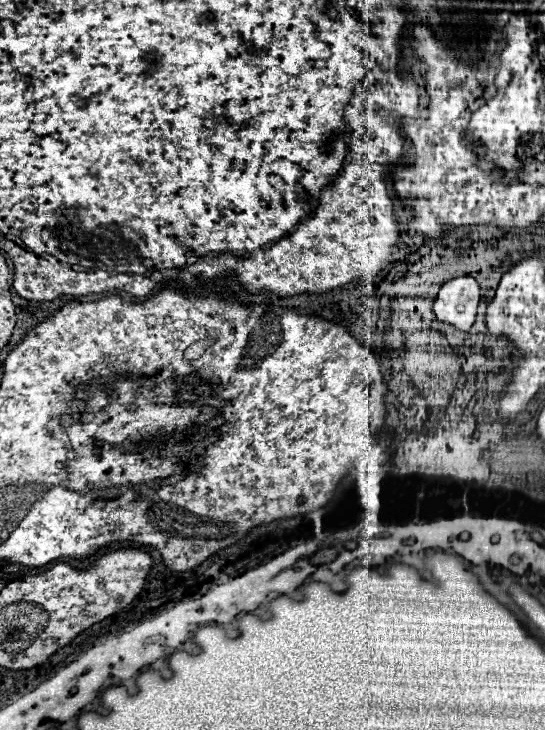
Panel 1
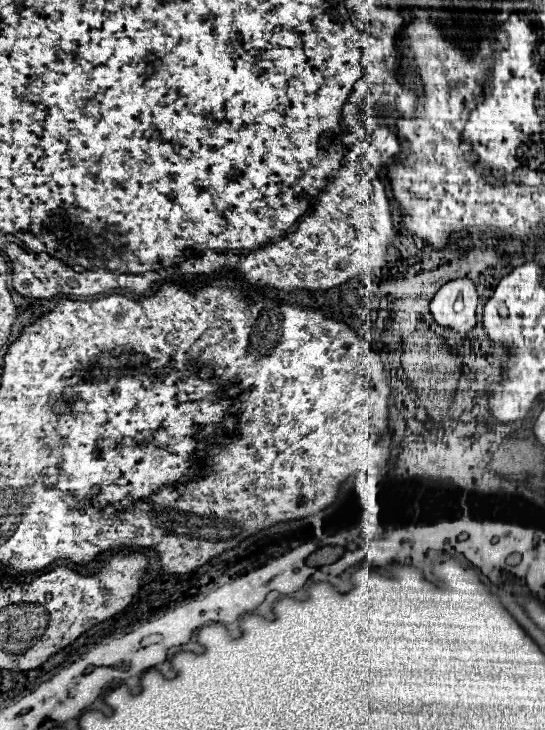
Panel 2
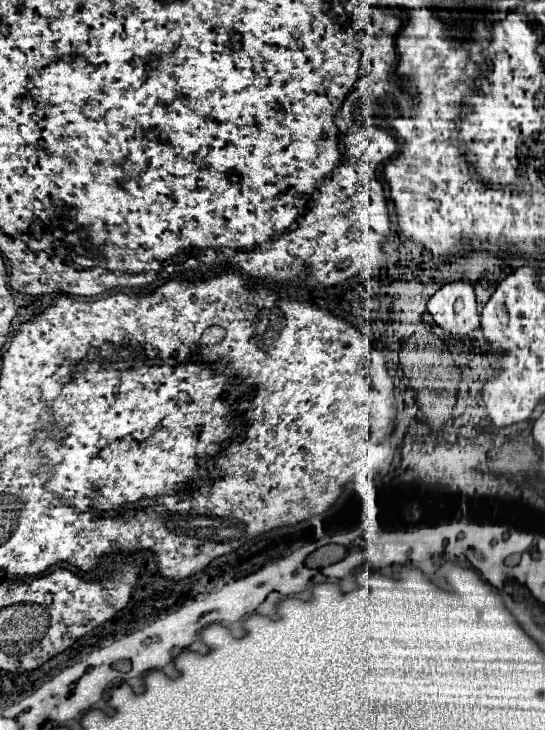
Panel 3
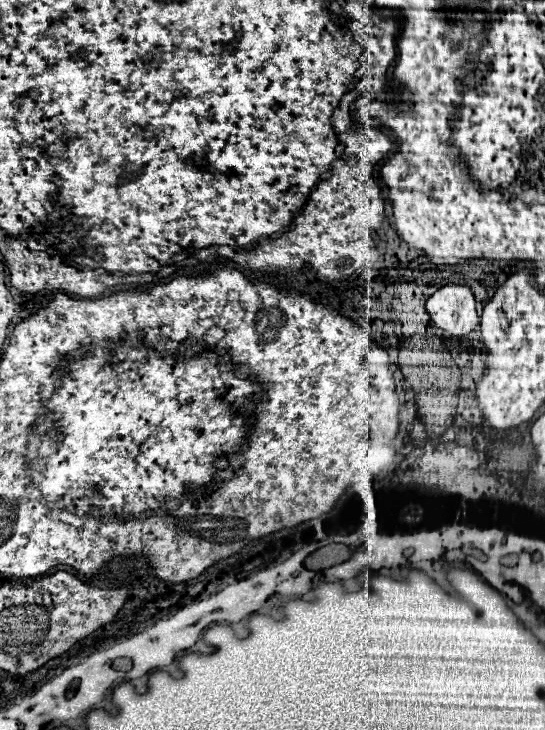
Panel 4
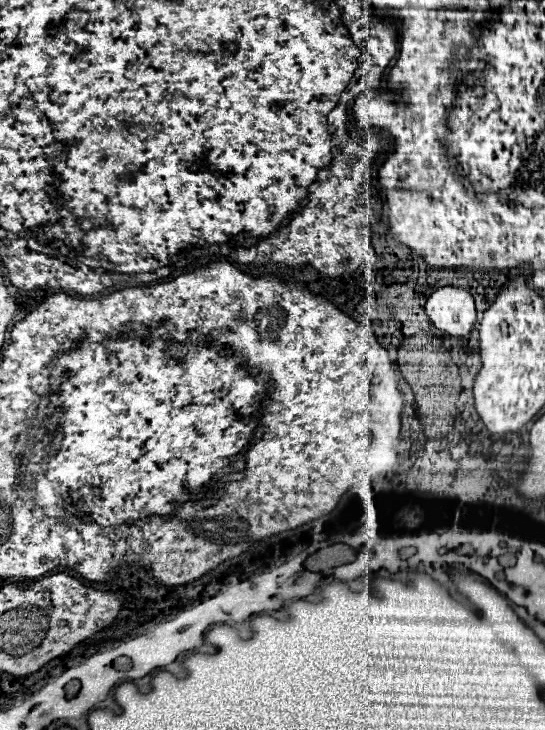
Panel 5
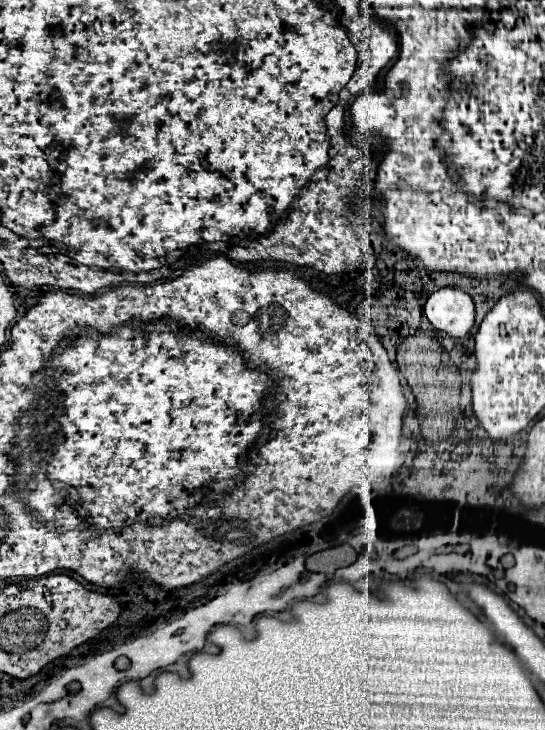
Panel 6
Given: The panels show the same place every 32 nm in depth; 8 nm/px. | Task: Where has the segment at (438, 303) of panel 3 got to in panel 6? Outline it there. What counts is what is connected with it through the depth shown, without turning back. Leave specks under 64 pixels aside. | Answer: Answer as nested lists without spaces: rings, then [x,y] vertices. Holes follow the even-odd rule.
[[[440,288],[430,294],[424,314],[436,330],[442,330],[452,338],[464,338],[474,328],[476,320],[474,300],[456,288]]]

